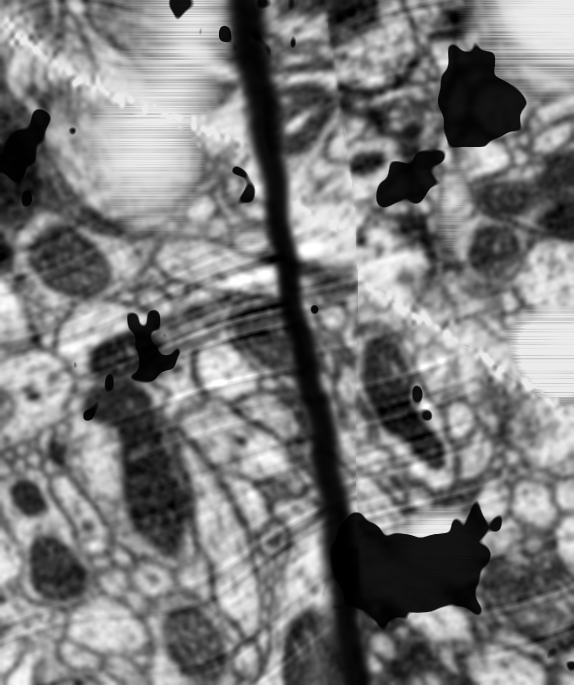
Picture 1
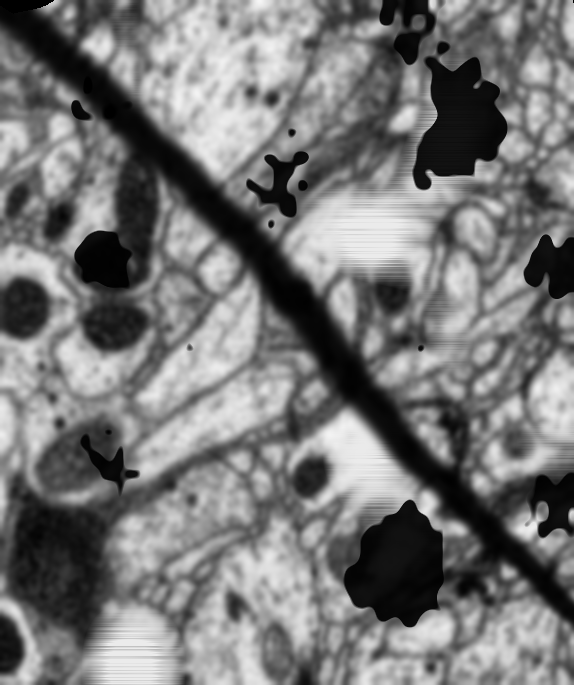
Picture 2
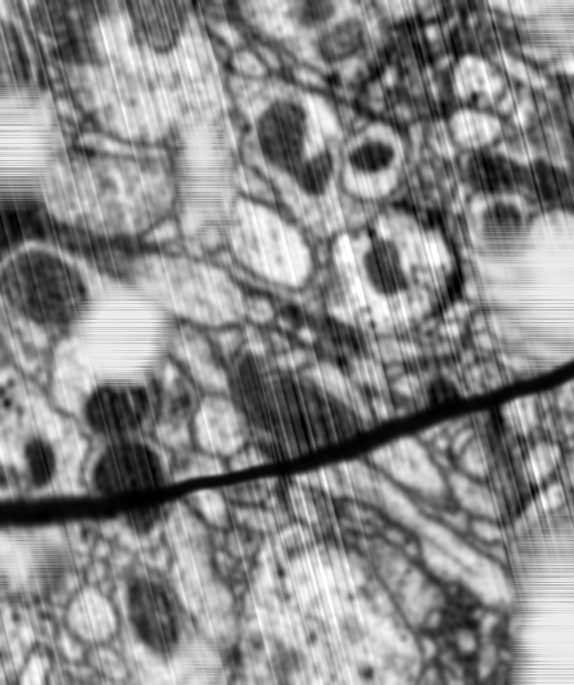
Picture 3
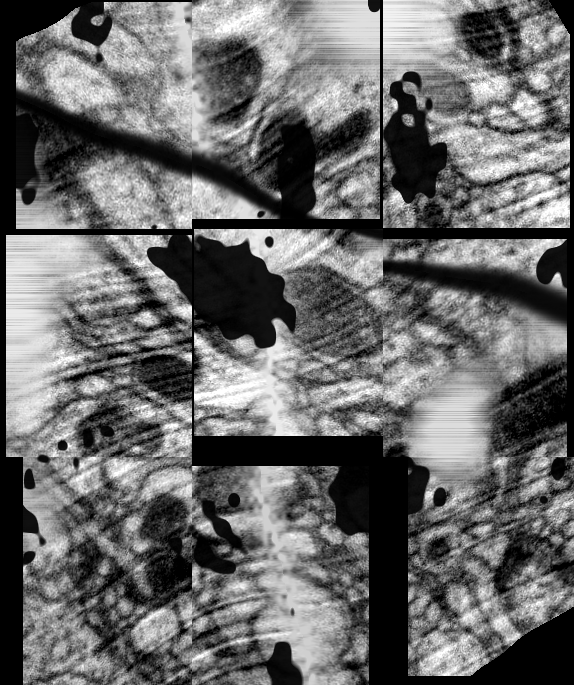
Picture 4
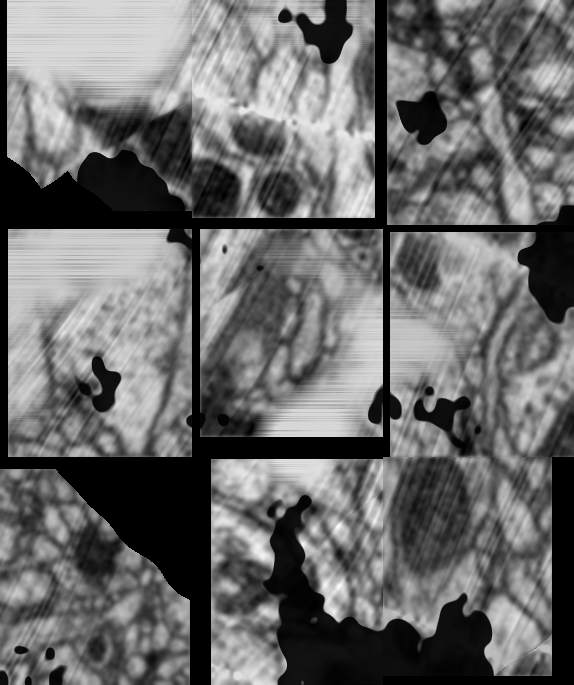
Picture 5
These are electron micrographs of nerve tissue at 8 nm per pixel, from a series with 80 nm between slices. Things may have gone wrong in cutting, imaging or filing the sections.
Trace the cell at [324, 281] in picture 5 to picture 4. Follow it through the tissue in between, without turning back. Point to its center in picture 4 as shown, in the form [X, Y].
[127, 332]

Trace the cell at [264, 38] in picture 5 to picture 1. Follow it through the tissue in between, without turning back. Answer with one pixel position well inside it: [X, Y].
[254, 509]

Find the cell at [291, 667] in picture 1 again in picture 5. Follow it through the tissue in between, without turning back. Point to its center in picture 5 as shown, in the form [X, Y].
[115, 341]

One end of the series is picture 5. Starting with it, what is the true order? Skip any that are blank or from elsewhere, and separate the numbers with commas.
5, 4, 2, 3, 1

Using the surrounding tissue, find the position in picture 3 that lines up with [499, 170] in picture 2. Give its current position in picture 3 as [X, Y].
[559, 442]

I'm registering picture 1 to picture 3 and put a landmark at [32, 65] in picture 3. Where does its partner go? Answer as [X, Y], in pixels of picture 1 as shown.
[48, 13]

